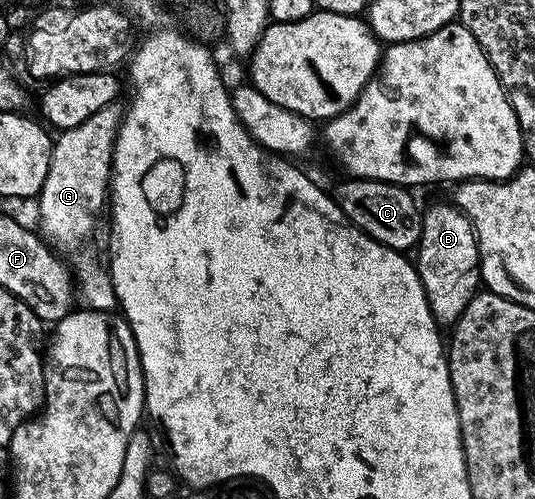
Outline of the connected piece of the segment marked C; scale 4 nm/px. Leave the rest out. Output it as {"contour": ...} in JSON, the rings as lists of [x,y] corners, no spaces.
{"contour":[[[349,176],[344,180],[346,182],[338,184],[337,191],[332,191],[331,197],[357,229],[364,232],[367,237],[382,242],[387,248],[398,252],[409,252],[416,247],[421,239],[423,210],[420,205],[417,207],[416,200],[409,195],[412,193],[406,187],[370,178]]]}

